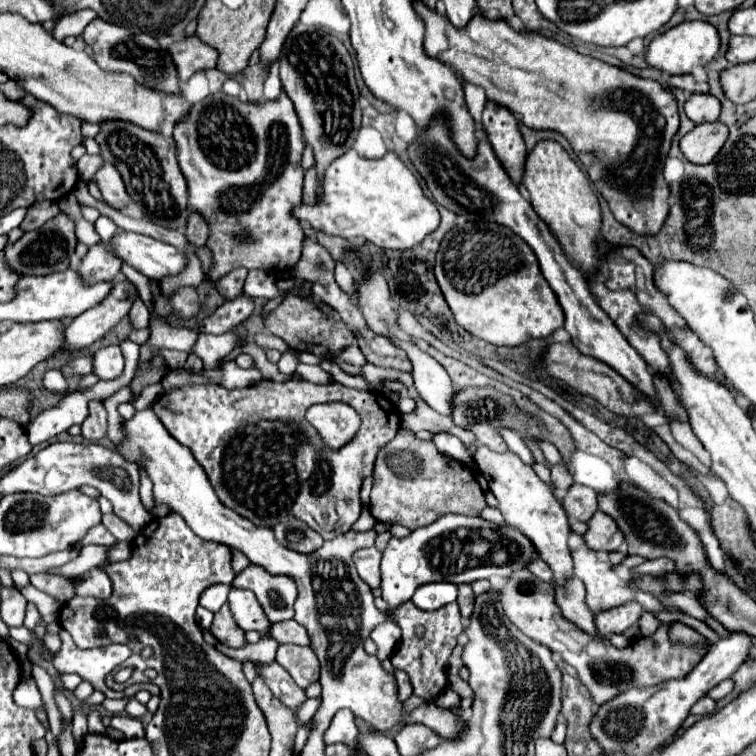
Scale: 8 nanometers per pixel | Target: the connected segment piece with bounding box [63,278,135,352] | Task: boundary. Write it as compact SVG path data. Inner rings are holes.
M119 278L113 292L101 302L101 306L91 308L69 322L63 332L63 352L87 348L103 338L123 316L129 314L133 298L135 288L129 284L129 280Z

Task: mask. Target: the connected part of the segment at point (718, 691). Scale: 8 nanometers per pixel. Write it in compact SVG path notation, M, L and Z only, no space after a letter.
M729 678L729 680L721 682L717 688L713 688L713 690L709 692L709 696L713 696L713 700L721 700L721 698L725 698L727 694L731 694L733 688L735 688L735 682Z

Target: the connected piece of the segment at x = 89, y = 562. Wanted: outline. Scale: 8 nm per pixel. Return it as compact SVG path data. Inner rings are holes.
M83 546L79 556L75 560L71 560L67 566L61 566L59 570L48 570L48 573L59 573L67 578L79 578L81 574L85 574L89 568L95 568L95 566L101 566L105 560L107 560L107 554L109 554L111 546Z

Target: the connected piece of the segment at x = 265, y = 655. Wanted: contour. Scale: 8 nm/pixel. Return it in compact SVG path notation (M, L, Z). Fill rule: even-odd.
M261 638L261 642L243 648L229 648L229 646L225 646L225 644L219 642L217 650L239 662L253 660L253 662L273 664L275 662L275 652L277 652L277 642L271 640L271 638Z

